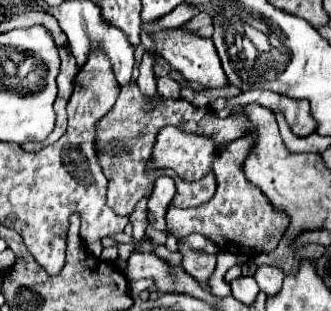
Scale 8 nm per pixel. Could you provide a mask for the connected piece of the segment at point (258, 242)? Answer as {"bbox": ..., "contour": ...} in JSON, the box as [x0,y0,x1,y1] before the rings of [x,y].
{"bbox":[147,129,289,253],"contour":[[[161,129],[147,165],[147,175],[153,169],[173,169],[183,181],[193,183],[203,179],[207,173],[215,173],[217,191],[211,201],[193,209],[169,209],[167,227],[175,237],[187,237],[201,233],[211,239],[221,251],[227,253],[269,253],[277,247],[279,239],[287,231],[289,219],[285,212],[277,209],[259,187],[251,185],[243,175],[243,157],[251,149],[251,137],[241,137],[225,147],[219,147],[211,137],[199,137],[195,133],[183,133],[179,129]]]}

